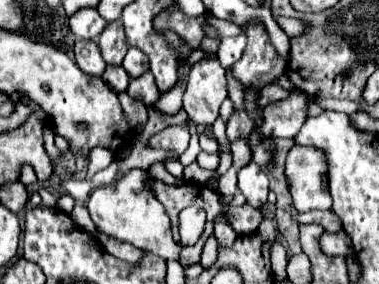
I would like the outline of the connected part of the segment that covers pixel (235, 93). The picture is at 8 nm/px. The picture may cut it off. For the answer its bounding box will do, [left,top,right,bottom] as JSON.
[227,71,245,113]

